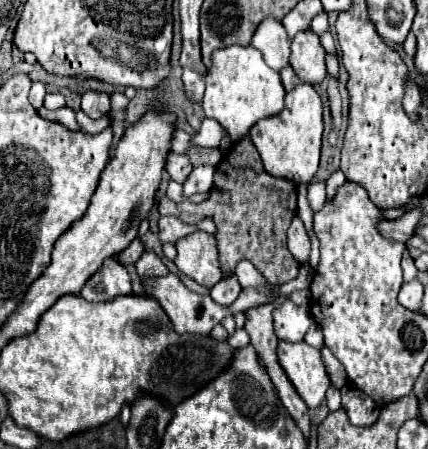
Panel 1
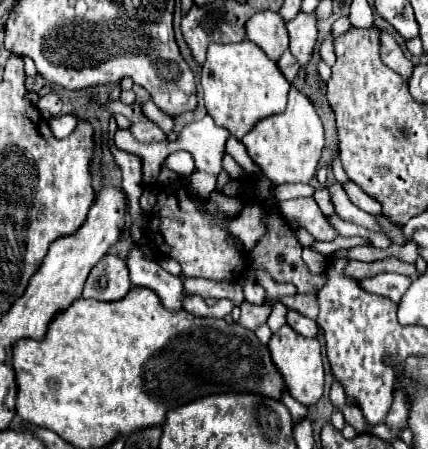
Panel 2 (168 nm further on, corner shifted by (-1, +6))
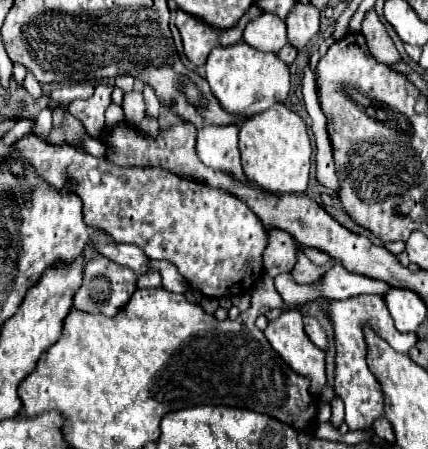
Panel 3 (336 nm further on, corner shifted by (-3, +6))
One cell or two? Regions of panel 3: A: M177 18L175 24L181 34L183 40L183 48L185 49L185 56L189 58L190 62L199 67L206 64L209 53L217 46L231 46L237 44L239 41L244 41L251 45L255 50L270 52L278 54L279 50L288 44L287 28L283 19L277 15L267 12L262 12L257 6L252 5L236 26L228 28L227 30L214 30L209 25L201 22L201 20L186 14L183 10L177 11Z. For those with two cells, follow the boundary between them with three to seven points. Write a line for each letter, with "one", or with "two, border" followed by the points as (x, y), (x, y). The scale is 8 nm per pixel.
A: two, border (262, 12), (244, 26), (242, 40)

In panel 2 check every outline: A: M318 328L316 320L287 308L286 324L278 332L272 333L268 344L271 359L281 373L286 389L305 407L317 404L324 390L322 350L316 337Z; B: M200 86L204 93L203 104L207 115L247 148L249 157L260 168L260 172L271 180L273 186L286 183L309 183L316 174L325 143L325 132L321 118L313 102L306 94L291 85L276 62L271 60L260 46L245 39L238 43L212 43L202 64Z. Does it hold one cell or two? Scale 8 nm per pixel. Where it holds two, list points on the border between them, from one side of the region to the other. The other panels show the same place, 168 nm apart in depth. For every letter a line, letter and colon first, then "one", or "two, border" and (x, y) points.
A: two, border (286, 324), (300, 335), (315, 337)
B: two, border (292, 85), (288, 89), (287, 103), (284, 109), (278, 113), (263, 117), (240, 139)

